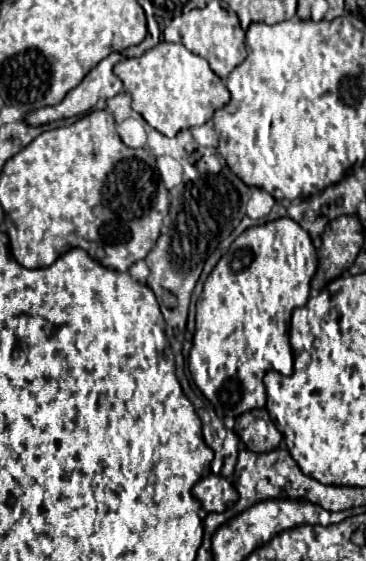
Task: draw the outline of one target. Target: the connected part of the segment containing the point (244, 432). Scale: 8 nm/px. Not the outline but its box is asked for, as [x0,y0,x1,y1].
[234,409,282,453]

